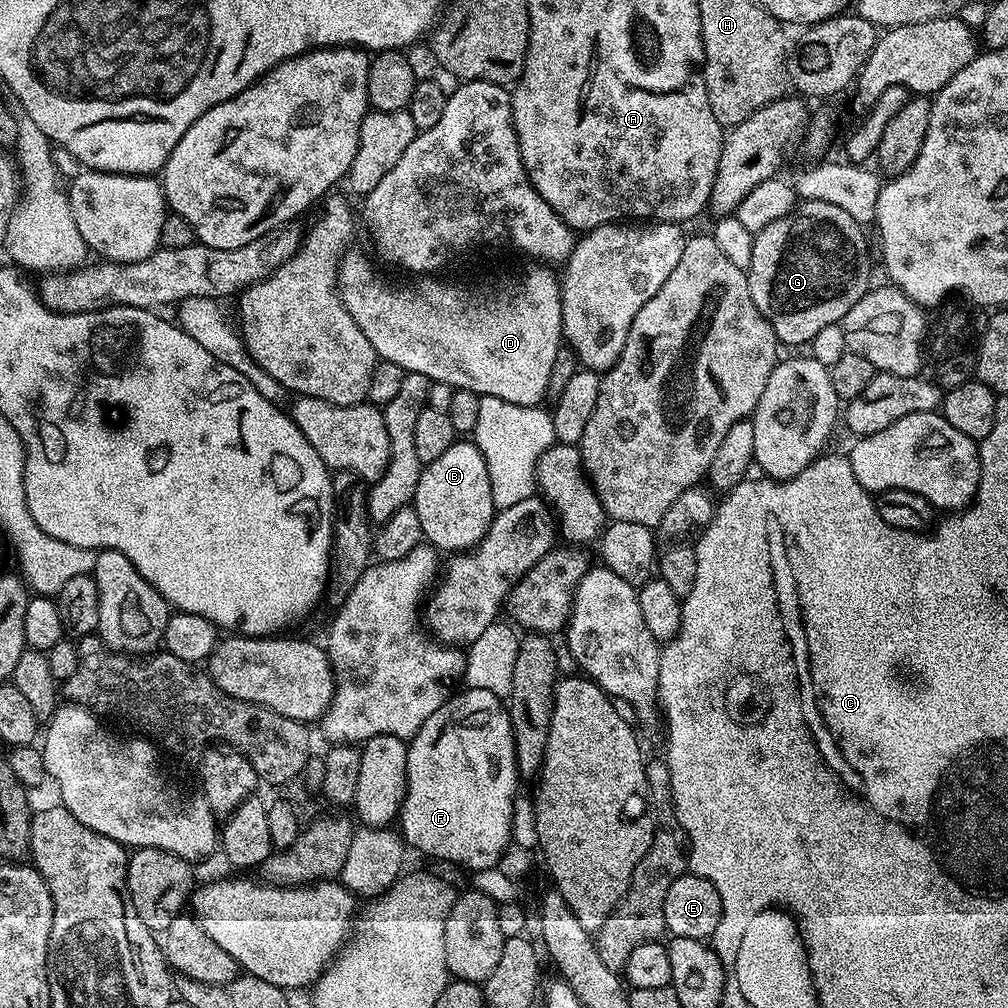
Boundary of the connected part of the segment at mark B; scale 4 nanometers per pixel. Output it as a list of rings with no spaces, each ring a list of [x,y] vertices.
[[[468,438],[461,439],[452,444],[446,454],[423,465],[414,507],[418,522],[422,522],[424,540],[433,548],[441,553],[459,554],[476,547],[498,511],[490,494],[486,458],[482,458],[476,443]]]

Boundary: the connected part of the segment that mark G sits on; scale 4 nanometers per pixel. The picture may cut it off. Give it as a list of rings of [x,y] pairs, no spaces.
[[[801,199],[792,212],[786,214],[786,218],[778,218],[778,222],[770,222],[770,226],[766,226],[766,230],[755,233],[754,254],[750,257],[750,266],[746,269],[750,298],[754,298],[754,306],[758,306],[758,310],[766,318],[766,322],[770,322],[777,341],[781,345],[808,344],[811,340],[813,343],[819,337],[820,332],[826,330],[826,326],[840,324],[850,308],[869,292],[868,279],[872,276],[872,260],[868,257],[868,240],[864,237],[864,232],[865,229],[841,207],[831,205],[828,202]]]

